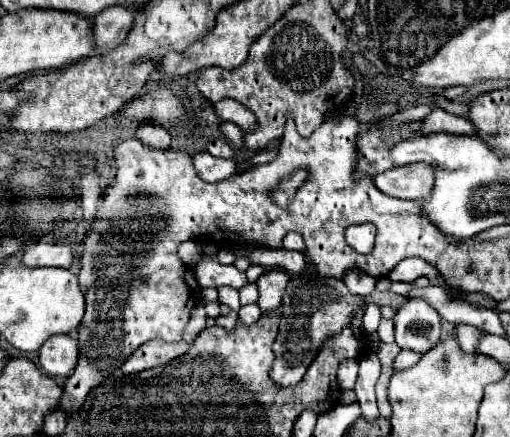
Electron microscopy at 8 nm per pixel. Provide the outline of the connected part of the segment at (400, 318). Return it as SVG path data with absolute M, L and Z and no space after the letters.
M409 298L397 308L395 322L395 342L401 348L415 352L427 352L439 342L441 318L435 308L431 308L421 298Z

